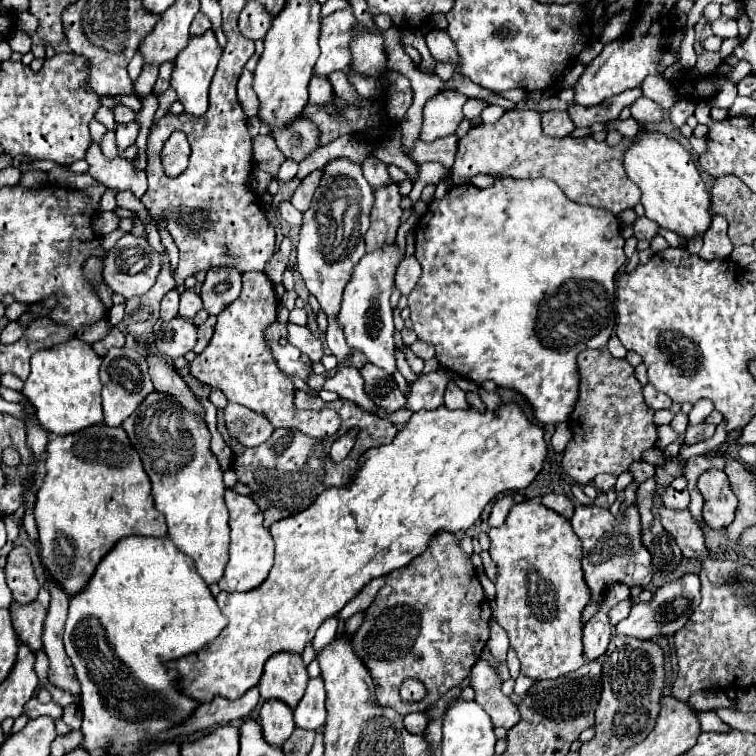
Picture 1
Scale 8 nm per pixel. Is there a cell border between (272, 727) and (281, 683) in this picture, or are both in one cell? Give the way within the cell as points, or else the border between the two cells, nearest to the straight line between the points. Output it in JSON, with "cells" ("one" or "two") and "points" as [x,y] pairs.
{"cells":"two","points":[[265,701],[282,700],[285,704],[287,704],[287,706],[289,706],[289,708],[294,709]]}

